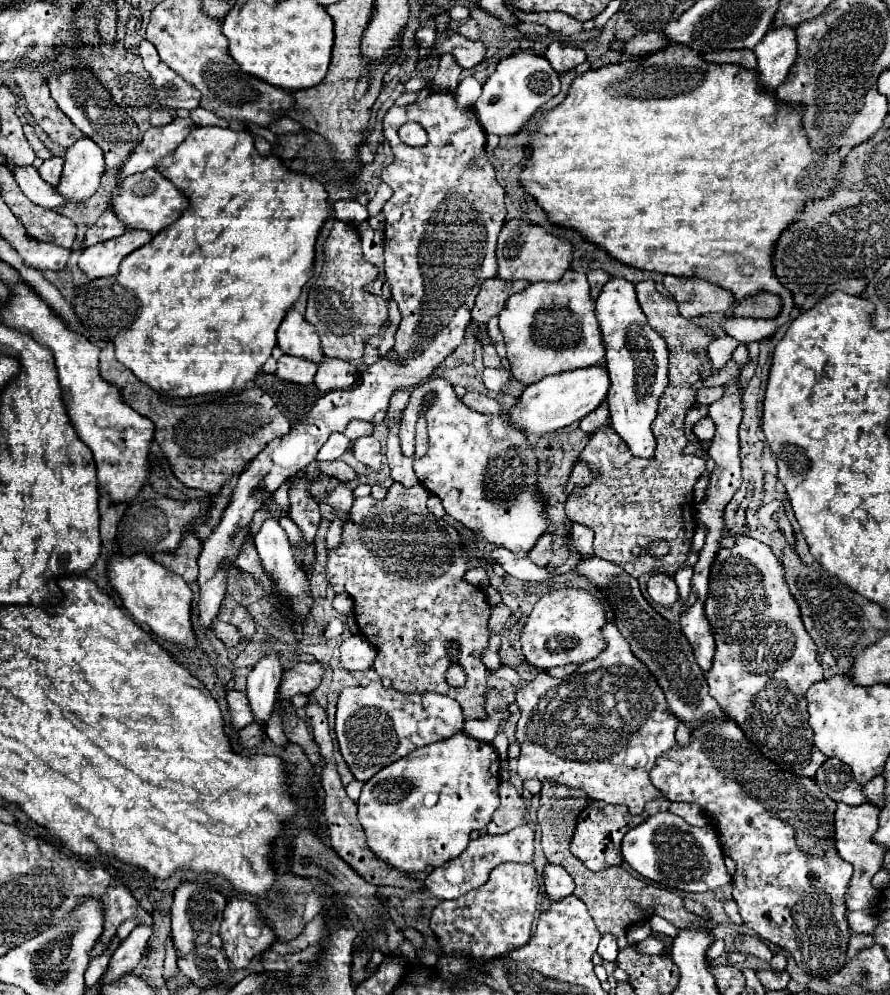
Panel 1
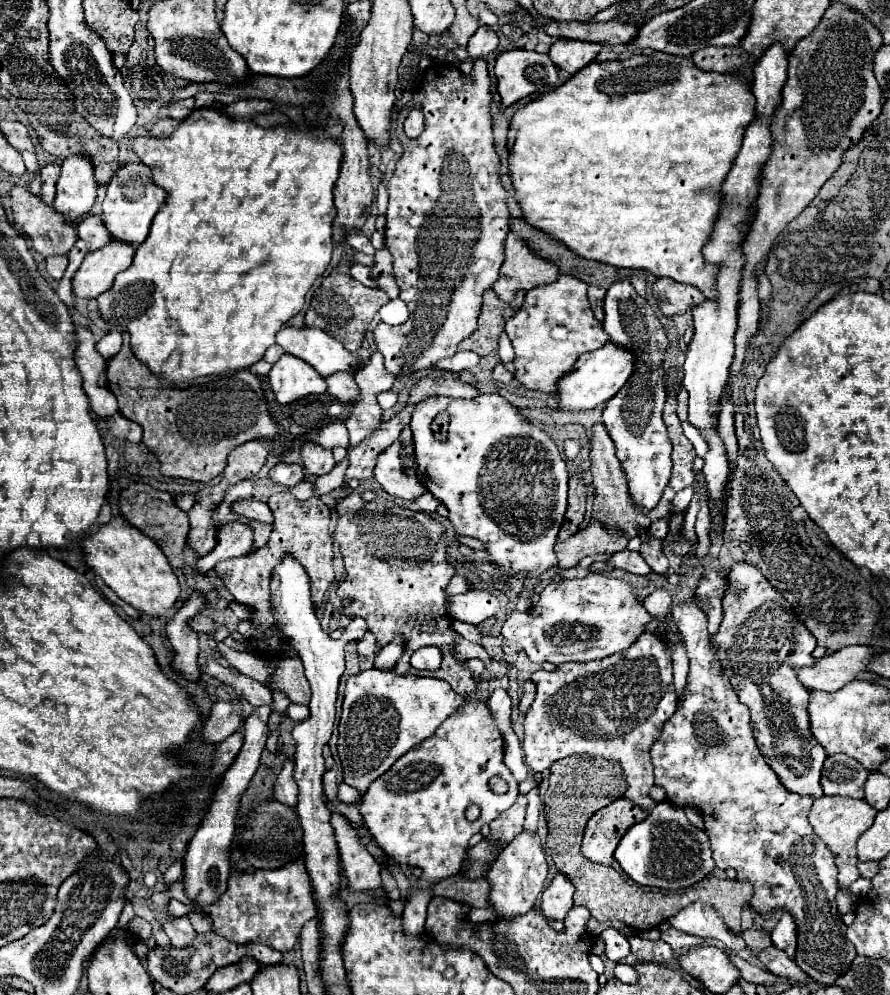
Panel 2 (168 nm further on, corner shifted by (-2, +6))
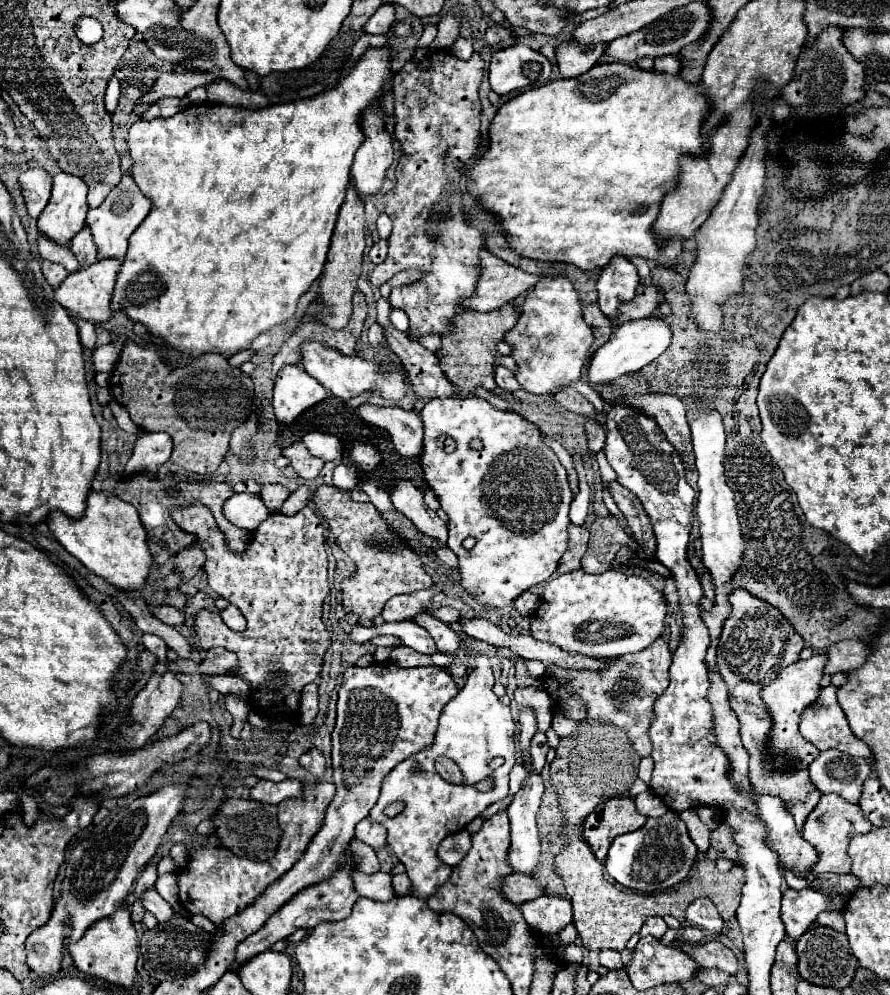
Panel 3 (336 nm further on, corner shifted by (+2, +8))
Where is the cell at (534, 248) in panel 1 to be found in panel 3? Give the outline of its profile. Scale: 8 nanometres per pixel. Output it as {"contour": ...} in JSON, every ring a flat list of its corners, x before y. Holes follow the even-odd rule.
{"contour":[[482,249,480,255,480,277,476,283,476,291,460,301,462,311,494,311,502,305,514,301,518,295,526,293,540,281,540,275,530,275,520,271,518,267,508,265,506,261,494,257,490,251]]}

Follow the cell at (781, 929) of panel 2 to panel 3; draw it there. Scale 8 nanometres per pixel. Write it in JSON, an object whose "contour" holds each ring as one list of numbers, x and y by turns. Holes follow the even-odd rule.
{"contour":[[808,889,808,891,786,891,782,895,782,923,786,927,786,935,798,939,820,911,836,909,842,911,846,907,846,897,836,895,826,899,824,895]]}

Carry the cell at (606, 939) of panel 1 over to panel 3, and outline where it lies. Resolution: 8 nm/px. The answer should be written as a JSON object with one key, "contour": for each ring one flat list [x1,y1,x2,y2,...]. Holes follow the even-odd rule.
{"contour":[[602,949,600,951,600,965,604,965,610,971,616,971,616,969,624,967,622,959,620,959,620,953,612,951,612,949]]}

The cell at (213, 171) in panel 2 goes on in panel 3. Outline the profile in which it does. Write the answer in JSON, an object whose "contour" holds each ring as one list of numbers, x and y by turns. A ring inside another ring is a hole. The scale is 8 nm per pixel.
{"contour":[[370,47,360,55,360,59,354,63,354,67,348,71,346,77,342,77,334,87,330,87,326,93,320,93,310,99,298,99,292,103,278,103,264,109,242,109,242,107,230,107,230,105,190,105,188,109,180,111,178,115,170,119,152,119,152,121,136,121,130,127,128,145,134,159,132,177,140,191,152,201,150,213,140,223,140,227,134,231,130,239,128,253,124,257,122,269,118,273,116,289,112,295,114,303,120,303,122,311,134,319,146,325,146,329,152,335,162,337,170,347,174,347,178,353,190,353,190,355,202,355,202,353,222,353,222,355,234,355,242,349,246,349,252,339,270,327,278,323,286,323,294,317,298,299,310,289,310,285,322,275,326,253,330,247,330,237,334,231,334,223,338,217,338,209,344,203,346,187,350,183,350,169,354,161,354,153,364,141,362,133,362,113,364,109,380,103,384,95,388,93,388,83,392,83,392,47]]}

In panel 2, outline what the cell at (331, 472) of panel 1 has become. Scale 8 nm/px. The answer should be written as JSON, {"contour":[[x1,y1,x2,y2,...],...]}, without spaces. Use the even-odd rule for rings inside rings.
{"contour":[[306,443,302,449,300,449,300,455,302,455,302,463,306,467,308,473,312,475,324,475,328,471,334,469,336,461,332,457,332,451,316,445,316,443]]}

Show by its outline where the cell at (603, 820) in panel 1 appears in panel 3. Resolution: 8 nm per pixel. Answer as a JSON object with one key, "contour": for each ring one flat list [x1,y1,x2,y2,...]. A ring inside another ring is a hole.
{"contour":[[612,797,586,817,584,837,592,847,596,859,604,861,610,843,614,837,640,829,646,823,646,817,636,811,632,797]]}

